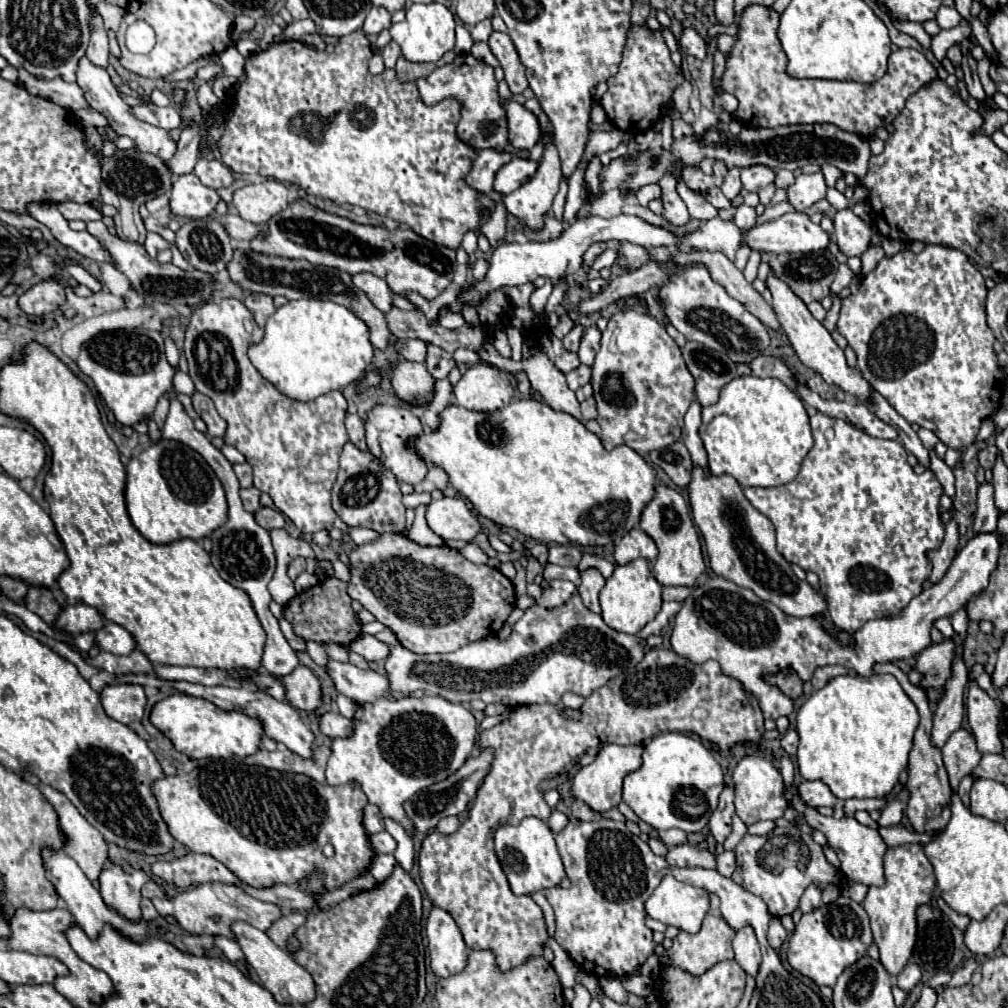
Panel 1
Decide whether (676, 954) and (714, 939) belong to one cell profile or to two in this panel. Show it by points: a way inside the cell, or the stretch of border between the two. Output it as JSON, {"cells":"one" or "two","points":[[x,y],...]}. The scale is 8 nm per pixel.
{"cells":"one","points":[[679,953]]}

